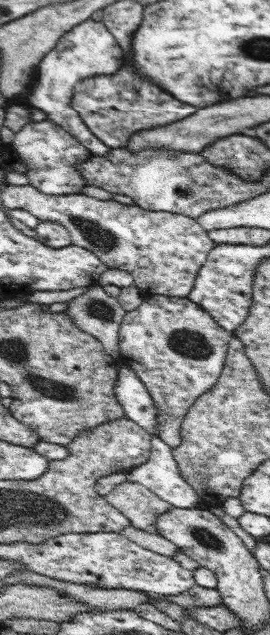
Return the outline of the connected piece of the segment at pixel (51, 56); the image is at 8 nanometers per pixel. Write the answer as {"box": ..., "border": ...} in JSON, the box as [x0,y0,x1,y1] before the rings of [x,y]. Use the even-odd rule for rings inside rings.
{"box":[27,20,123,156],"border":[[[85,20],[63,34],[59,42],[43,57],[34,87],[27,96],[33,106],[45,111],[47,118],[73,135],[94,156],[111,154],[110,146],[99,140],[84,123],[79,113],[70,105],[73,87],[86,76],[114,73],[123,64],[123,52],[115,37],[103,22]]]}

